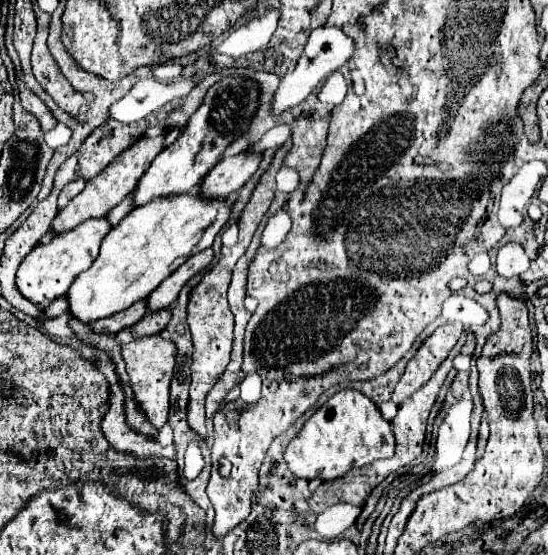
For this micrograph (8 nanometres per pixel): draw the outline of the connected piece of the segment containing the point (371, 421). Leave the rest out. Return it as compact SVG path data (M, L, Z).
M344 389L332 395L288 443L284 461L294 477L334 481L346 475L352 467L388 459L394 455L394 435L390 423L380 415L378 407L360 391Z

